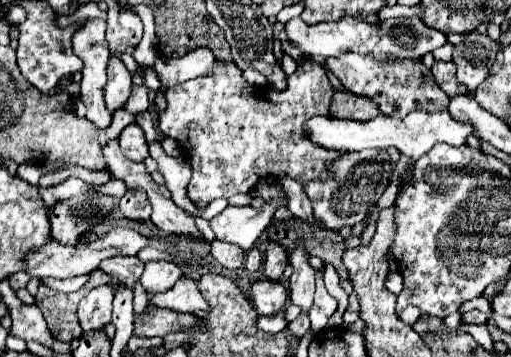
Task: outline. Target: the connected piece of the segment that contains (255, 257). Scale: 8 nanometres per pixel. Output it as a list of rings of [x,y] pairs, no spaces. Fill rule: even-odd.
[[[256,247],[250,249],[250,251],[246,253],[246,269],[248,269],[248,271],[258,271],[258,269],[260,269],[260,263],[262,263],[260,251],[258,251]]]

